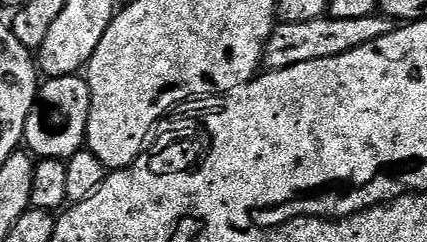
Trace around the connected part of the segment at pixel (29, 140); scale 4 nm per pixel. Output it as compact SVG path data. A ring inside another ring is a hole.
M79 74L47 78L39 87L39 96L35 99L25 124L23 142L26 149L36 159L73 157L78 150L84 149L89 128L91 111L91 89L86 77Z

